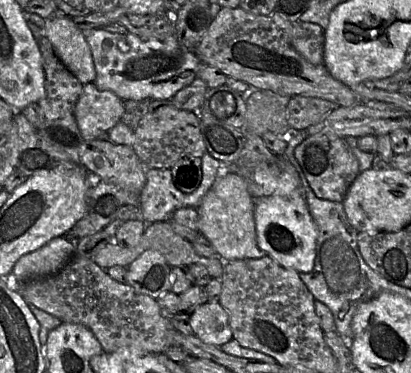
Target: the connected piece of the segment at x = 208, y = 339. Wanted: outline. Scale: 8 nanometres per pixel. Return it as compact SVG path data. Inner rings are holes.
M206 302L190 314L193 334L206 344L217 347L233 339L228 315L219 302Z

